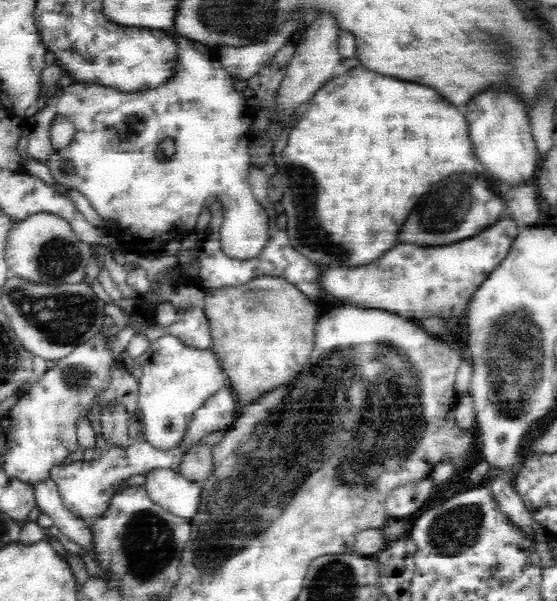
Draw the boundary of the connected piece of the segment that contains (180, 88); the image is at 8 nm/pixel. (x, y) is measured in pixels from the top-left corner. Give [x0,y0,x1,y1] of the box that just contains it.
[16,32,268,261]

